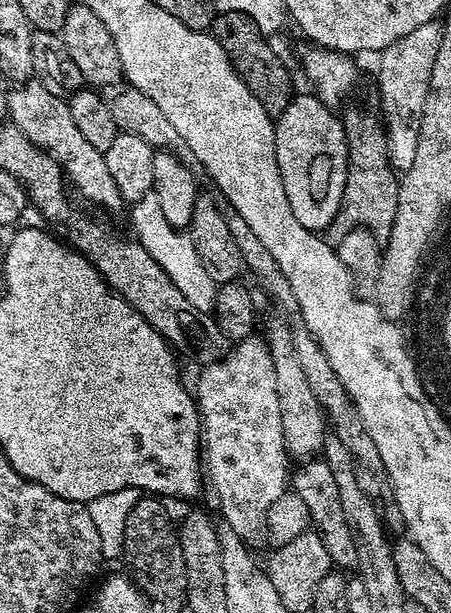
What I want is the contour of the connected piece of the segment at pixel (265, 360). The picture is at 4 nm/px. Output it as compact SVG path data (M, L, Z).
M252 334L246 340L238 341L224 360L206 365L200 372L203 373L199 376L199 385L193 388L193 395L199 409L209 484L219 495L219 504L223 507L222 519L233 526L242 540L251 542L259 531L264 531L273 502L277 502L277 498L281 498L289 488L289 455L281 426L277 379L270 346L262 335Z

